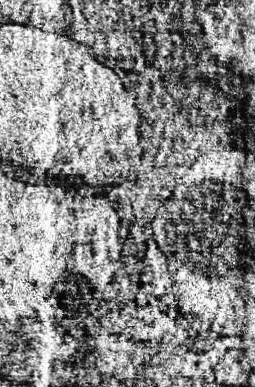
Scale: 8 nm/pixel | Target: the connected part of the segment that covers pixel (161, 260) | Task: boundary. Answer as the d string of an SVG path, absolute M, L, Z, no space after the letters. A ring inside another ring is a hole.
M153 239L147 241L147 251L141 269L141 283L155 297L161 297L163 293L171 291L171 277L167 271L165 257Z

